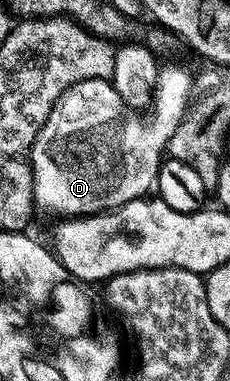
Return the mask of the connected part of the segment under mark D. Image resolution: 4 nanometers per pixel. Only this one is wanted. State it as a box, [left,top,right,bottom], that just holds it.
[30,67,193,218]

